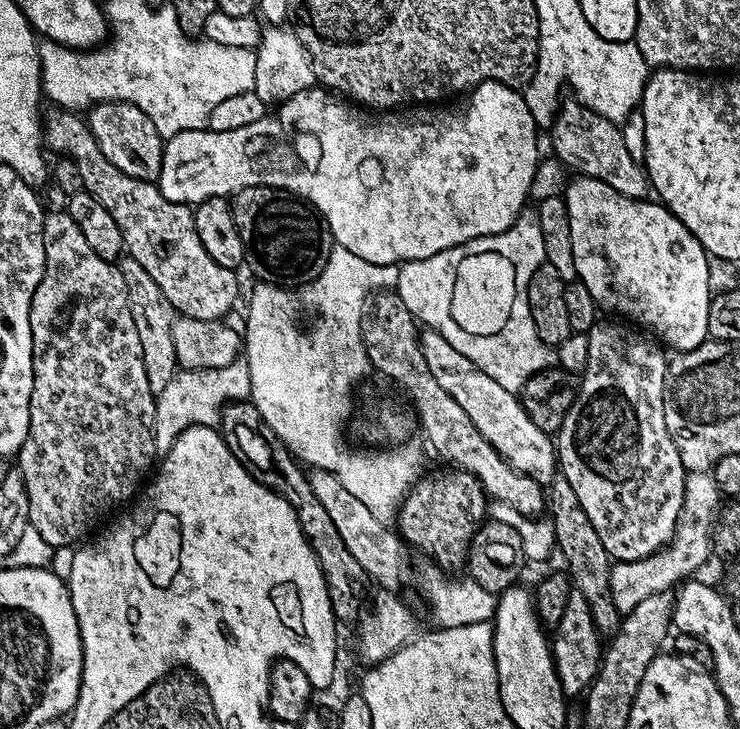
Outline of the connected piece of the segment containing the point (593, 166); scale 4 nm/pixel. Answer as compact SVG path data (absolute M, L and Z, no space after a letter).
M576 98L566 99L559 109L550 127L552 148L555 159L565 169L581 176L598 178L606 186L614 186L618 194L629 196L631 200L643 200L649 195L650 185L641 161L635 160L626 151L621 125L604 116L599 116Z

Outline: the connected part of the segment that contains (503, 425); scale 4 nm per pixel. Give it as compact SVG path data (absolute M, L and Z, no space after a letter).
M425 327L420 332L420 349L438 386L442 386L442 390L446 390L446 394L450 394L450 398L470 414L470 422L478 426L482 438L500 452L502 459L514 470L537 480L541 486L551 484L552 477L558 472L553 437L530 422L530 414L526 414L520 405L519 395L506 390L506 386L498 386L490 374L482 374L466 354L458 354L458 350L454 350L454 346L450 346L450 342L446 342L446 338L442 338L434 328Z

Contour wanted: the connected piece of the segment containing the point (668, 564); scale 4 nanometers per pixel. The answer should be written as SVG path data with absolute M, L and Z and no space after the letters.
M692 470L684 477L684 497L682 514L678 514L678 526L671 544L645 560L634 560L619 565L618 574L610 578L612 601L620 613L634 610L642 598L650 598L656 592L667 592L675 589L681 582L695 577L696 572L712 551L712 525L722 507L722 497L714 482L711 471Z

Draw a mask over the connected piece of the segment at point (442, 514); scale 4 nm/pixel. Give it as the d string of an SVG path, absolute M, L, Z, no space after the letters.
M448 470L433 476L421 475L412 485L398 513L398 532L413 549L433 556L441 569L456 568L468 558L468 543L485 519L484 500L486 493L477 480L468 472Z

